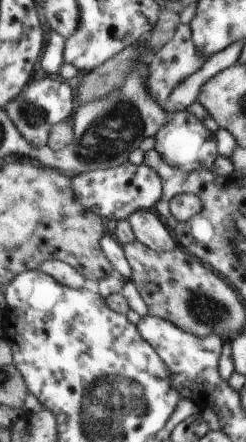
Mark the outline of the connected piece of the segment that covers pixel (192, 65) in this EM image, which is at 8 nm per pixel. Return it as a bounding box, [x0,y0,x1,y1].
[147,23,206,106]

